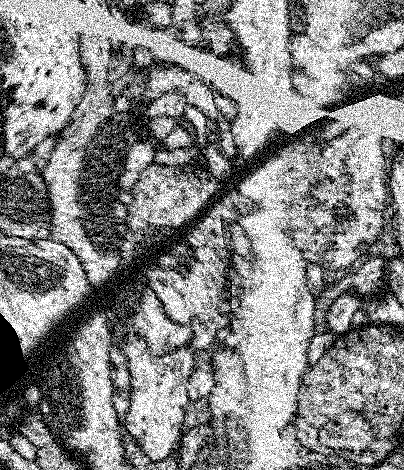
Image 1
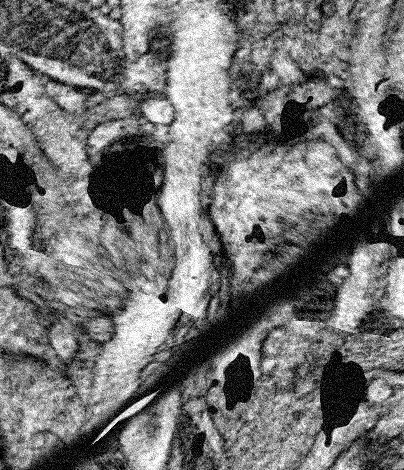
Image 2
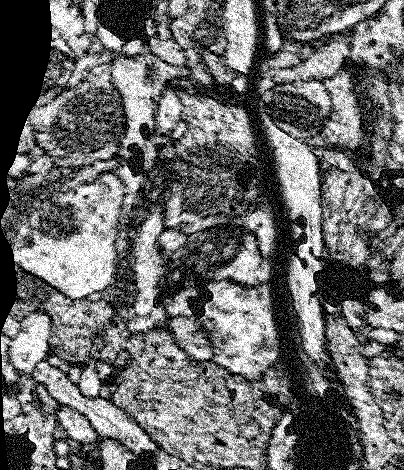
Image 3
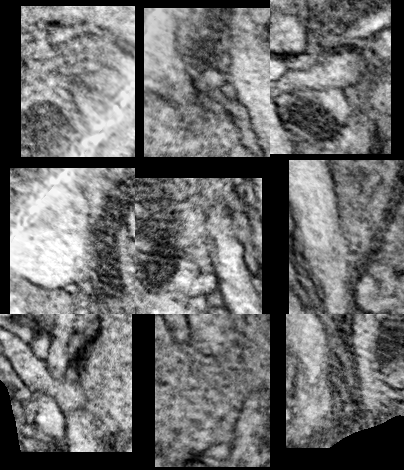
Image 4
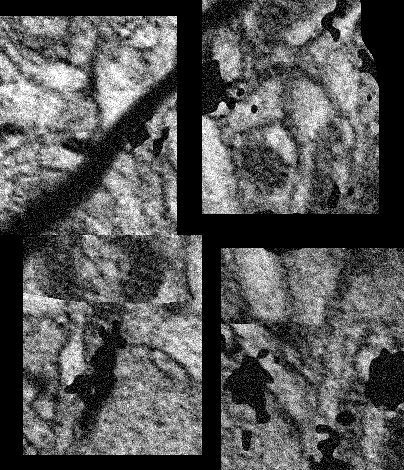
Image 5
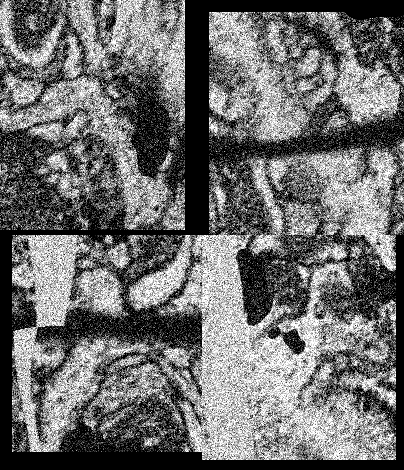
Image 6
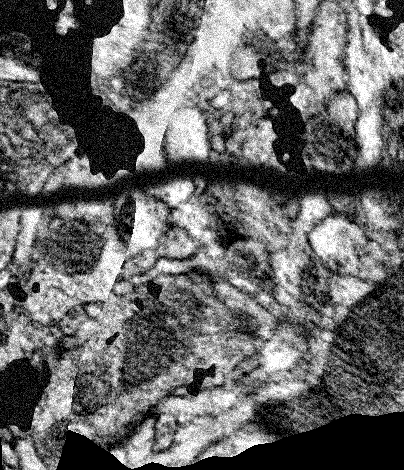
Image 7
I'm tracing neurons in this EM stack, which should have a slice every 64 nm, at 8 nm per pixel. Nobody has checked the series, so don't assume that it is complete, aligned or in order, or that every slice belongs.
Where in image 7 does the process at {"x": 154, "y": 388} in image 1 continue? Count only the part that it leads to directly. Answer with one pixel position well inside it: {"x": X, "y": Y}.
{"x": 81, "y": 262}

